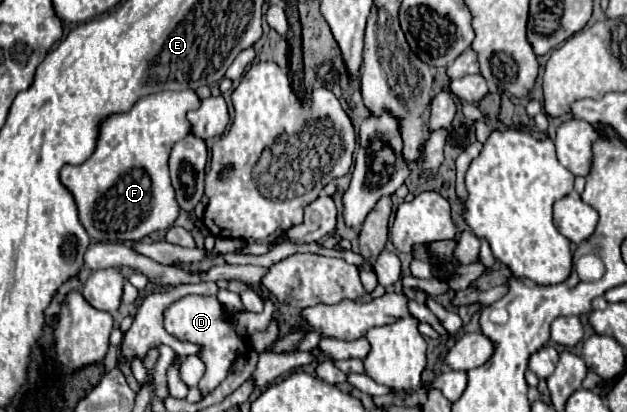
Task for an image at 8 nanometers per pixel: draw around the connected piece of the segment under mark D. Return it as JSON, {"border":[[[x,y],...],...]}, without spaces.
{"border":[[[188,295],[176,303],[172,303],[164,313],[164,327],[170,335],[174,335],[178,341],[194,343],[200,347],[198,357],[206,365],[206,373],[202,381],[198,383],[200,391],[208,395],[212,389],[216,389],[228,375],[228,369],[236,363],[236,359],[248,351],[246,337],[238,335],[234,329],[232,319],[222,319],[224,309],[218,303],[216,297],[202,297],[202,295]]]}

